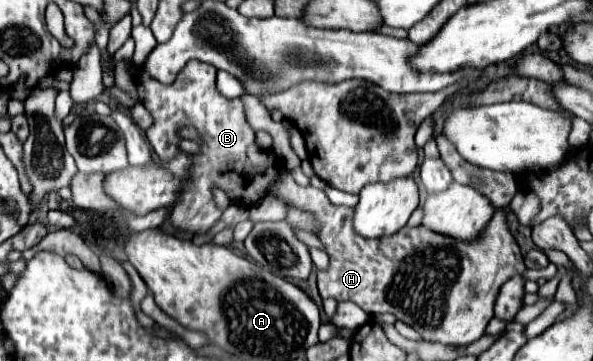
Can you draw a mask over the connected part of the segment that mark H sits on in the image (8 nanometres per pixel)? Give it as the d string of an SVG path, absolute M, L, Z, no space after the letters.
M289 171L281 175L281 195L291 205L315 213L321 221L319 239L325 243L325 251L331 259L329 269L317 273L321 297L353 301L369 315L393 313L427 341L445 345L469 345L477 341L493 319L501 285L527 271L519 245L509 233L505 215L499 209L483 235L471 243L439 235L423 225L403 227L389 237L367 239L353 229L351 207L333 205L329 197L315 187L299 187Z

